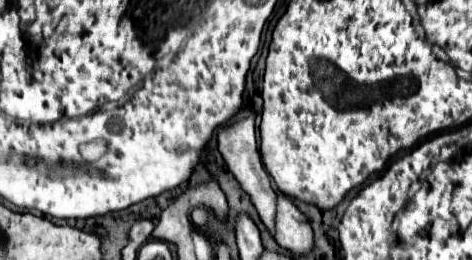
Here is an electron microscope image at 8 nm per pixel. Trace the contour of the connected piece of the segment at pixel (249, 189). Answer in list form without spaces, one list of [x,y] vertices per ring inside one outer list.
[[[246,117],[242,121],[236,121],[230,127],[224,127],[218,131],[218,147],[220,153],[228,165],[228,169],[234,173],[234,177],[238,179],[238,183],[242,185],[242,189],[252,197],[254,207],[258,209],[258,215],[262,219],[262,223],[266,225],[266,229],[270,231],[270,235],[274,235],[274,225],[276,225],[276,199],[278,193],[276,189],[272,189],[272,179],[262,163],[260,157],[260,147],[256,141],[256,133],[254,133],[254,117]]]

